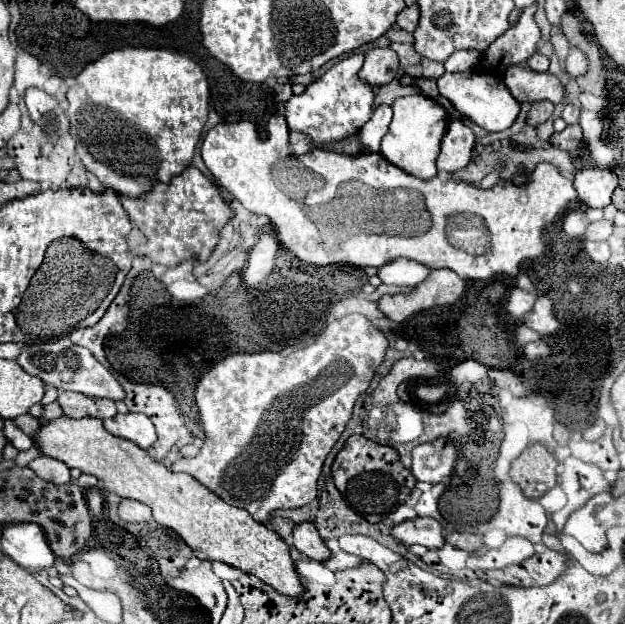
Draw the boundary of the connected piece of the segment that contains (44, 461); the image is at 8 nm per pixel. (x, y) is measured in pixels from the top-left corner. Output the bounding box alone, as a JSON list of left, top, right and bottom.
[30,455,70,483]

